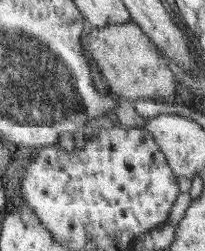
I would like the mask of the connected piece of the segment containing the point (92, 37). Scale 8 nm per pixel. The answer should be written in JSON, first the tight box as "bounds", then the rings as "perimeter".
{"bounds":[81,20,177,99],"perimeter":[[[133,20],[128,23],[109,25],[99,28],[88,25],[81,36],[85,56],[91,57],[101,71],[103,79],[109,83],[111,92],[129,99],[137,98],[165,99],[177,92],[177,76],[159,53],[154,41]]]}

